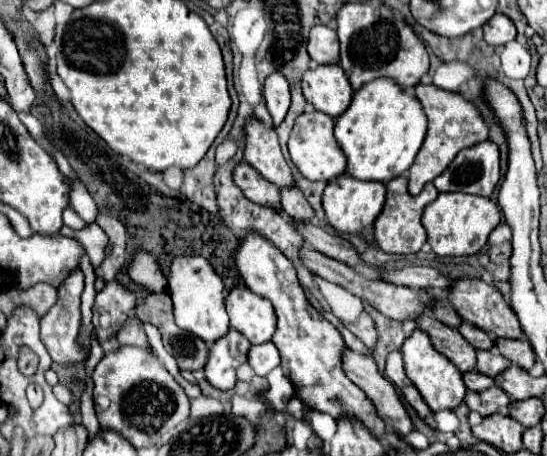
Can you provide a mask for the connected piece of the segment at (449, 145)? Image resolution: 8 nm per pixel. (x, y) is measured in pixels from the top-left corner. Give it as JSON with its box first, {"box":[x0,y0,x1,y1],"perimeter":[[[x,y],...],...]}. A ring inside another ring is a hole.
{"box":[408,83,490,195],"perimeter":[[[418,83],[416,97],[420,99],[420,103],[426,111],[426,117],[428,117],[428,135],[422,143],[422,149],[418,151],[418,157],[414,159],[412,167],[408,169],[408,173],[410,173],[410,187],[408,189],[412,195],[418,195],[426,183],[434,181],[452,163],[452,159],[458,155],[458,151],[472,147],[480,141],[486,141],[488,131],[490,131],[490,127],[482,119],[480,111],[470,101],[466,101],[460,93],[444,91],[436,85]],[[448,125],[450,125],[450,133],[448,133]]]}

